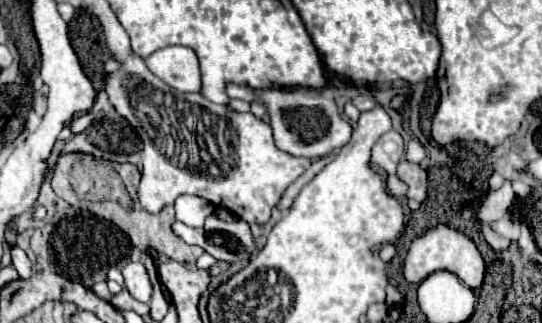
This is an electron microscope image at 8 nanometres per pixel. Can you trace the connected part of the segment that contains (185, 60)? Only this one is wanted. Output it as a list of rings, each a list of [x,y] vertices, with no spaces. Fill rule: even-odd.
[[[168,46],[146,58],[146,66],[178,92],[200,92],[200,68],[194,50],[186,46]]]

